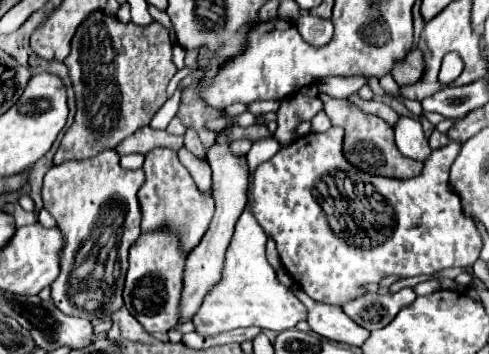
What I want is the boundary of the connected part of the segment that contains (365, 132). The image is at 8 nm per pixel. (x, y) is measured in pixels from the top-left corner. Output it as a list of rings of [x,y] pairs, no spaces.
[[[318,93],[318,97],[322,99],[324,111],[330,117],[332,125],[344,127],[344,131],[346,131],[344,155],[348,157],[348,161],[354,167],[358,167],[360,171],[366,171],[366,173],[376,173],[376,175],[384,175],[384,177],[396,177],[396,179],[412,179],[412,177],[420,175],[422,163],[408,159],[398,151],[398,147],[394,143],[394,131],[384,119],[380,119],[376,115],[366,115],[362,109],[358,109],[348,99],[334,99],[324,93]]]

